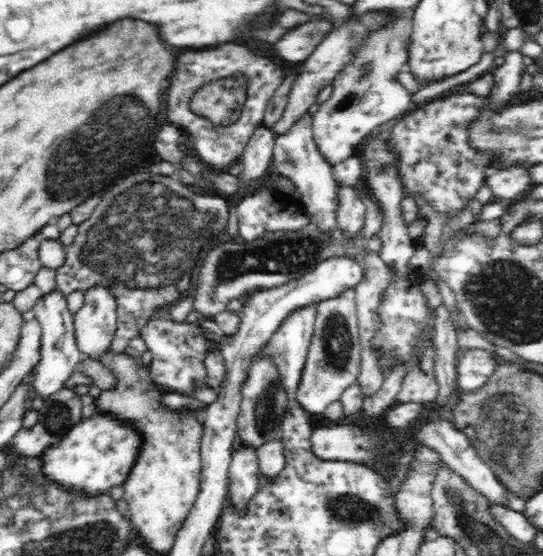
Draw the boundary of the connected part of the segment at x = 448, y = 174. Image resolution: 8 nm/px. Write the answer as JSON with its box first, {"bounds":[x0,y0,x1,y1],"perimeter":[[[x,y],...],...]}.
{"bounds":[386,51,522,216],"perimeter":[[[510,51],[504,56],[503,65],[494,66],[492,88],[483,97],[462,93],[450,95],[425,102],[396,122],[391,133],[386,136],[387,145],[397,154],[399,177],[402,179],[405,196],[424,198],[424,200],[441,214],[456,216],[460,210],[468,207],[468,202],[475,198],[486,180],[486,168],[492,164],[492,155],[476,151],[468,143],[469,125],[482,114],[484,106],[504,108],[510,104],[514,94],[520,88],[522,75],[522,58],[520,51]]]}

